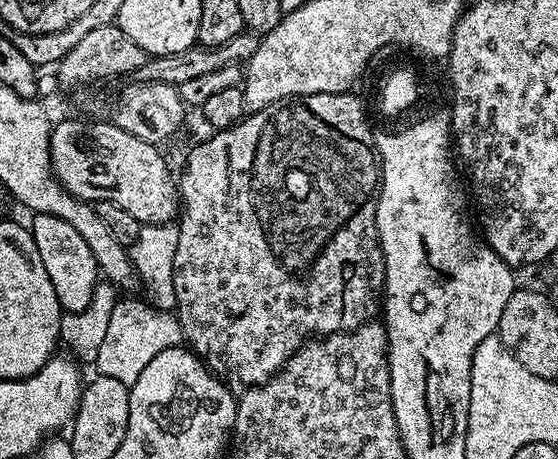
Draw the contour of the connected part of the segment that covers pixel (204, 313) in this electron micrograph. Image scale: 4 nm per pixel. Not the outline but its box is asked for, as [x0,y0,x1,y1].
[173,91,387,386]

